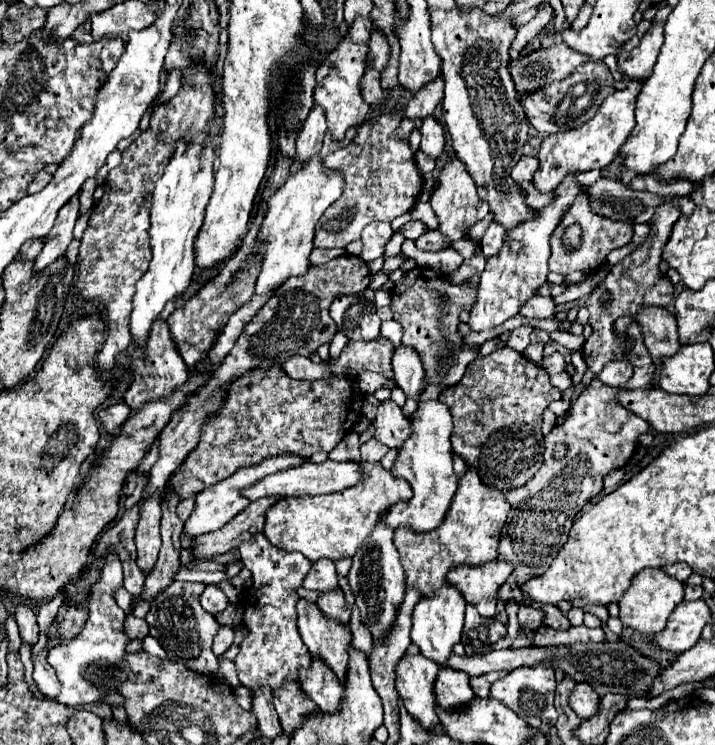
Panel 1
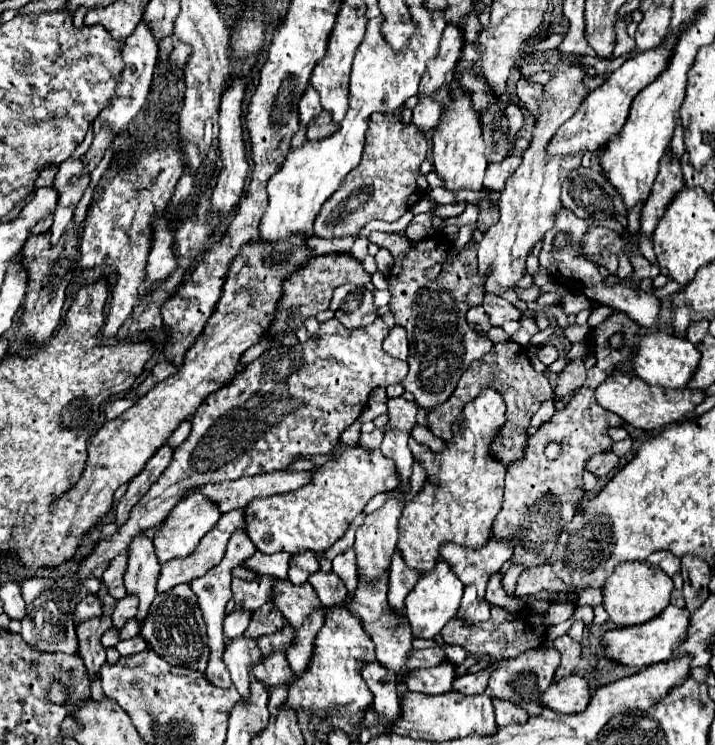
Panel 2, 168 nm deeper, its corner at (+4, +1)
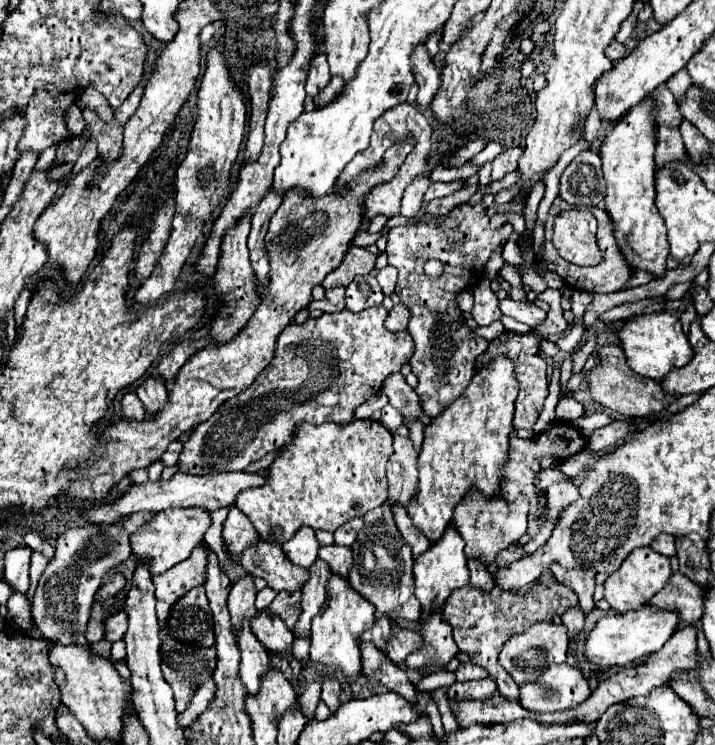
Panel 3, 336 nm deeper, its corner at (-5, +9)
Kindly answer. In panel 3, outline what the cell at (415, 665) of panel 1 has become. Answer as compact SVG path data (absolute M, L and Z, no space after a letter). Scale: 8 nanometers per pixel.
M377 507L365 513L365 527L359 531L359 537L353 545L353 567L349 571L349 585L365 597L369 603L375 605L375 619L389 615L393 623L397 619L417 621L421 615L421 603L413 595L415 581L413 581L413 557L411 549L401 539L393 513L385 507Z

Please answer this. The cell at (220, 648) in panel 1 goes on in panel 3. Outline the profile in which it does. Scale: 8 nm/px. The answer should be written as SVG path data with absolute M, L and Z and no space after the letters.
M265 587L263 591L259 591L259 593L257 593L257 601L255 601L257 611L267 609L267 607L269 607L269 603L275 599L275 595L277 595L277 593L275 593L271 587Z

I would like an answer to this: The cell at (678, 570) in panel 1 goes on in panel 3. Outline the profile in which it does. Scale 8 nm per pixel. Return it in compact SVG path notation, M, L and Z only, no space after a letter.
M661 533L657 537L657 541L651 543L651 547L657 551L657 553L663 553L667 557L675 557L677 555L677 549L675 549L675 537L667 535L667 533Z

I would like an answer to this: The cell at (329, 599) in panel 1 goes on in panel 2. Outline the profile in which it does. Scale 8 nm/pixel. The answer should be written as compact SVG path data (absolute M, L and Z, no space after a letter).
M316 571L308 577L308 583L314 587L318 599L324 603L324 607L334 607L334 605L344 605L344 599L348 595L344 581L334 573L324 573Z

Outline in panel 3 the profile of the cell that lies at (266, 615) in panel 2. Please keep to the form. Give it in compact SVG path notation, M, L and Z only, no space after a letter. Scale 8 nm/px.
M301 591L277 593L273 603L267 607L267 615L269 617L281 617L285 621L285 625L289 629L293 629L293 625L297 623L299 615L301 615Z

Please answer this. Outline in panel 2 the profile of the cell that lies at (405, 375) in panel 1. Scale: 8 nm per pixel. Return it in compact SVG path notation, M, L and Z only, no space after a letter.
M394 325L390 329L390 333L384 339L384 351L392 357L398 359L406 359L408 357L408 339L406 339L406 331L400 325Z

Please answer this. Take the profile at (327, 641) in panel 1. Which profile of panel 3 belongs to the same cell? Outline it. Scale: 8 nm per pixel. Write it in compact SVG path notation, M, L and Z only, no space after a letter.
M259 541L257 545L245 549L241 565L249 575L263 577L275 591L301 591L301 587L309 581L307 569L293 565L281 551L281 545L267 541Z

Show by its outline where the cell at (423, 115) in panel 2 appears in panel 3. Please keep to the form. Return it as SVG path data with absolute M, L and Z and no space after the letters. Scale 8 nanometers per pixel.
M417 47L417 53L413 57L413 69L417 75L417 85L419 85L419 93L417 93L417 103L421 107L429 107L431 101L435 99L439 87L441 87L441 75L437 73L435 65L429 59L429 53L425 47Z

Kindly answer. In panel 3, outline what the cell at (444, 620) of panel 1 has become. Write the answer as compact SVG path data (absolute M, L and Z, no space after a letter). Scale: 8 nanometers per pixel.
M447 527L443 539L433 543L427 553L415 559L413 575L415 575L415 597L423 605L421 619L429 619L435 611L439 611L445 605L445 599L449 599L449 593L453 593L459 587L465 587L469 583L469 569L467 569L467 559L463 555L463 541L453 527Z

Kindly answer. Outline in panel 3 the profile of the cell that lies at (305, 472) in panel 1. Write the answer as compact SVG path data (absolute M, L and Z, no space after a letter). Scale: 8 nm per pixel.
M177 471L169 481L147 481L147 483L133 483L131 489L111 505L95 505L89 509L89 519L93 523L115 523L121 517L127 517L137 511L163 511L169 507L205 507L209 511L223 509L235 505L235 499L241 491L251 487L261 487L267 483L265 475L259 473L215 473L215 475L189 475Z

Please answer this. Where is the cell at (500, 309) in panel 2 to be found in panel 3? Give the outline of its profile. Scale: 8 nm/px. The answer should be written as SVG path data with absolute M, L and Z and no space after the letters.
M483 279L481 283L477 283L477 287L473 287L475 293L475 307L473 307L473 319L483 327L483 325L491 325L493 321L501 319L501 309L499 309L499 299L495 295L495 291L489 287L491 279Z

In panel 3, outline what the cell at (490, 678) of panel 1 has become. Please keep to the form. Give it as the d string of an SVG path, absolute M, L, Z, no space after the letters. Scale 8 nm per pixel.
M463 663L457 669L457 681L473 681L473 679L485 679L489 673L483 667L477 667L475 663Z

